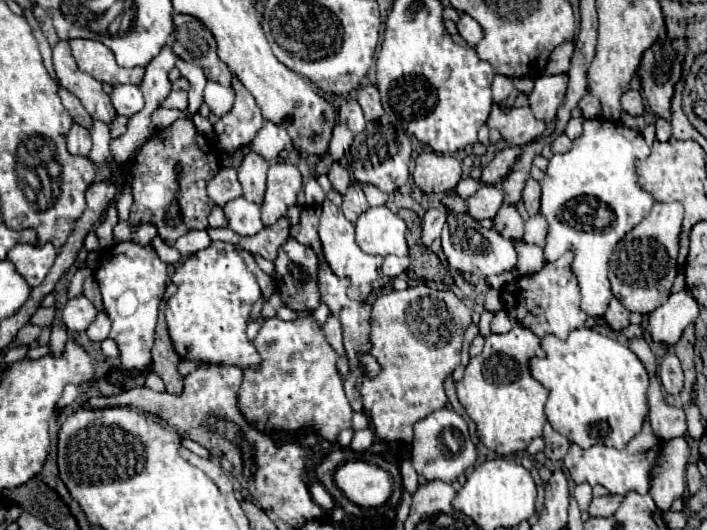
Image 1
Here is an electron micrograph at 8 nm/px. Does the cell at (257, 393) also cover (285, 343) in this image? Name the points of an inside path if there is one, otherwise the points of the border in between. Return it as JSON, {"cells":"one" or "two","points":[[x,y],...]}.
{"cells":"one","points":[[278,374]]}

